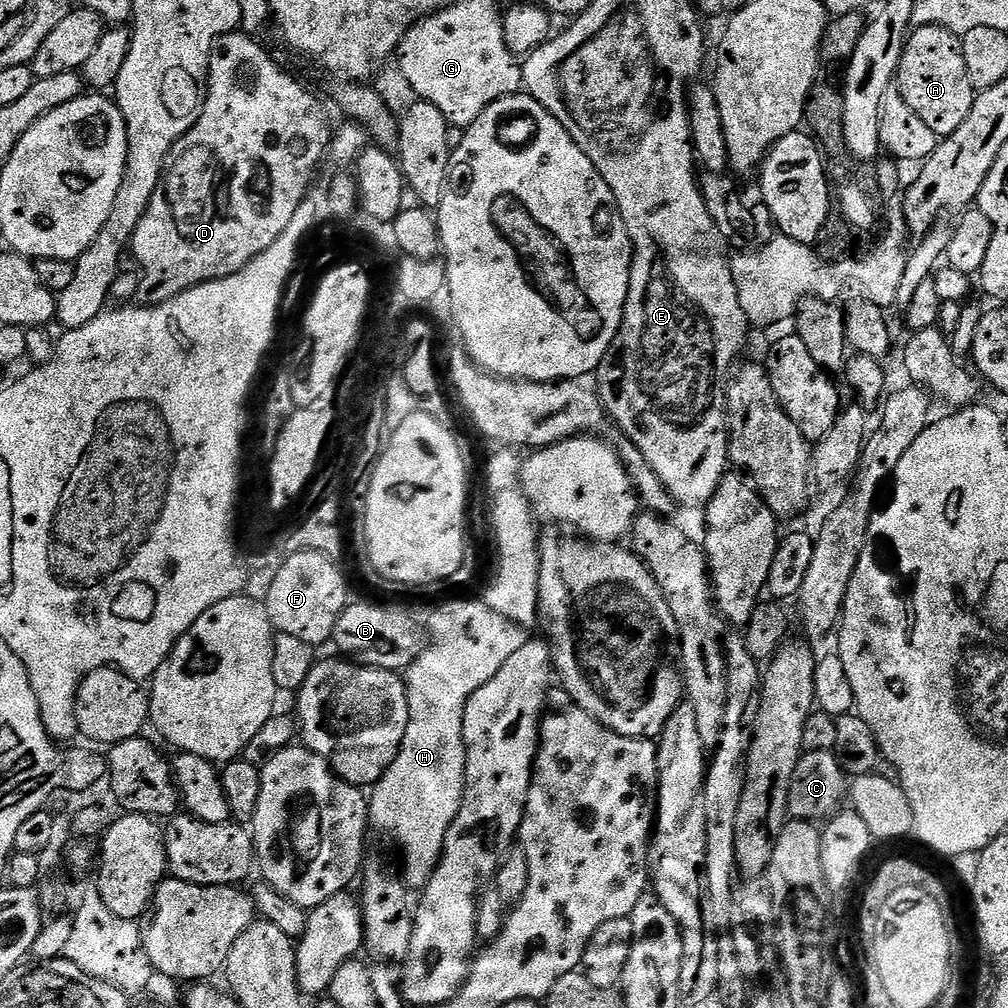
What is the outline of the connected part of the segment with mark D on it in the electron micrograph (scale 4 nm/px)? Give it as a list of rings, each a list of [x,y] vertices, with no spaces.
[[[237,30],[219,36],[212,45],[204,108],[198,122],[174,142],[150,206],[134,230],[130,254],[141,268],[140,276],[148,291],[145,305],[160,304],[196,284],[239,272],[249,260],[274,246],[278,234],[290,226],[294,210],[309,195],[312,175],[332,143],[333,129],[328,128],[328,116],[319,98],[280,68],[256,40]]]

